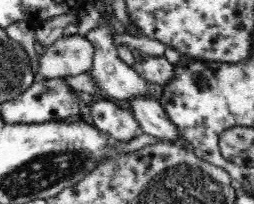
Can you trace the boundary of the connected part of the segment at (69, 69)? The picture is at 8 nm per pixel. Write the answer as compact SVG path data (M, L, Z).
M78 33L59 38L38 59L38 72L46 79L83 74L93 65L94 45Z

